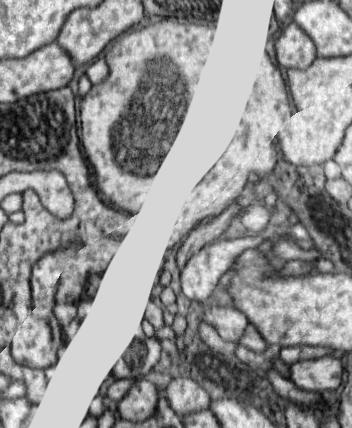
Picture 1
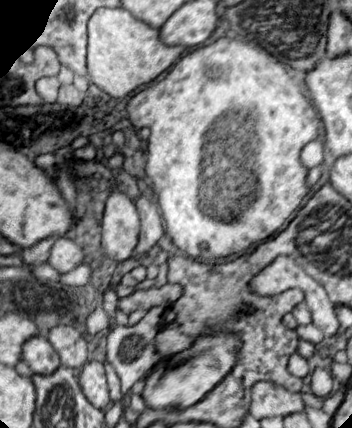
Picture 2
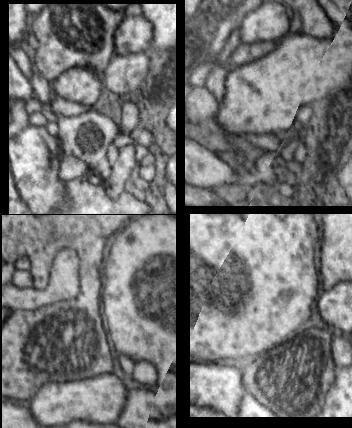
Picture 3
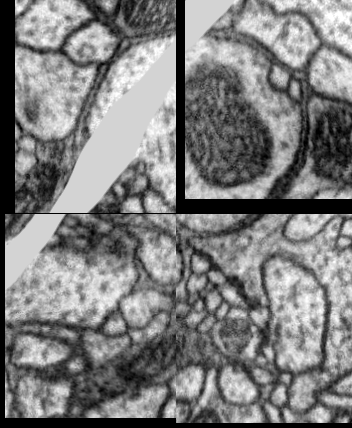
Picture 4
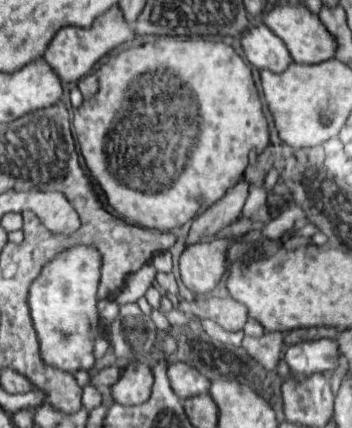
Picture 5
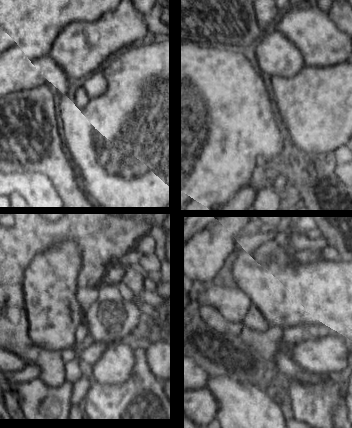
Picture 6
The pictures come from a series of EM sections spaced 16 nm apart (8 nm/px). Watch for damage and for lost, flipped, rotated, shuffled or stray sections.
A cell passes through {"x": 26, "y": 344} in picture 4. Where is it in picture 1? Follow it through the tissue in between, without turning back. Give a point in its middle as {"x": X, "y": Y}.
{"x": 324, "y": 373}

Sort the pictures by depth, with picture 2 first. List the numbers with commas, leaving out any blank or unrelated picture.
2, 3, 1, 6, 4, 5

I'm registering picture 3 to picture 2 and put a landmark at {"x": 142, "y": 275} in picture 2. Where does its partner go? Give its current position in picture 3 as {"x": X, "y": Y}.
{"x": 145, "y": 174}

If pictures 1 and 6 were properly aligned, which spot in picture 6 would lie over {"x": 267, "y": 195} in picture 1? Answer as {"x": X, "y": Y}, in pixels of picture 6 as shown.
{"x": 276, "y": 180}

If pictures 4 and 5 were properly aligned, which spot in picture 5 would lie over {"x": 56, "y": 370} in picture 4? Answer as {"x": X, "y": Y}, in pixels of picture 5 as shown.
{"x": 295, "y": 376}

